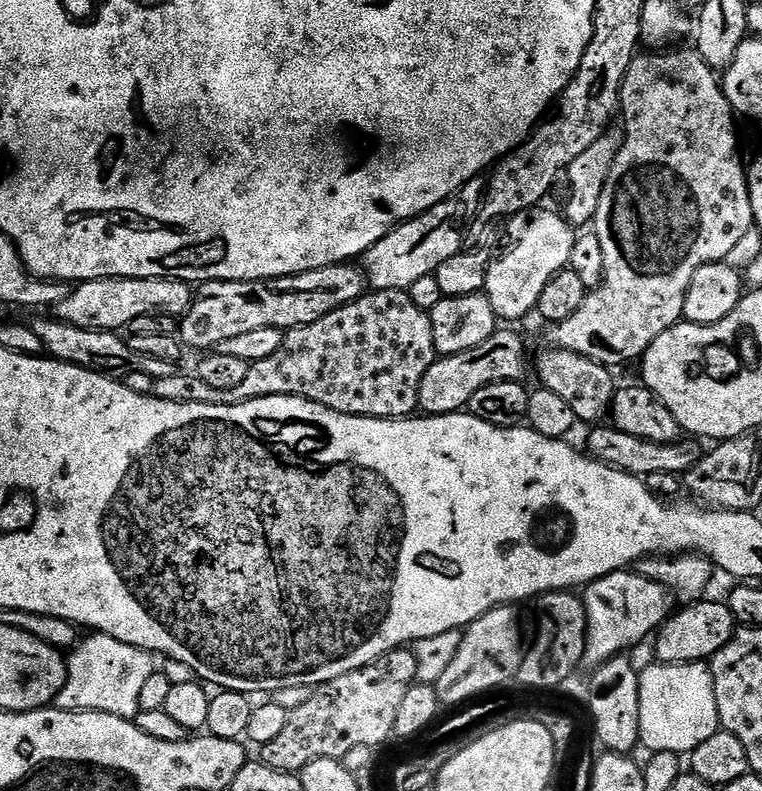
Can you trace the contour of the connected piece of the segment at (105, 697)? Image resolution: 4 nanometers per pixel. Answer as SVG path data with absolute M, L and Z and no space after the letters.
M93 631L67 653L66 659L66 682L56 695L55 707L63 712L101 712L135 721L136 715L141 712L138 693L154 670L153 653L138 646L130 646L126 642L118 642L118 638L110 638L104 632Z

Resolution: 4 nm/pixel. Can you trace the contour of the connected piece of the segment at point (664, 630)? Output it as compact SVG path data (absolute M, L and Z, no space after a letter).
M701 598L695 604L690 604L673 611L672 615L660 625L654 636L654 641L656 640L655 659L659 663L699 664L701 662L708 662L711 661L714 654L718 654L718 650L722 650L722 646L726 646L726 642L730 642L730 638L735 634L738 627L734 614L728 609L727 603L720 601L719 604L716 600L708 599Z

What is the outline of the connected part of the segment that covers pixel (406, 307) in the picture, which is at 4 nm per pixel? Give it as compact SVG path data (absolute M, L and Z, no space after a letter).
M372 290L357 300L351 300L346 306L326 314L326 318L318 318L318 322L287 329L278 351L270 354L270 358L262 358L262 362L250 364L250 374L246 374L242 386L237 386L234 390L213 390L194 374L188 373L187 376L184 370L177 370L170 378L157 380L152 395L160 400L179 404L225 404L226 406L267 396L297 396L340 412L343 416L398 420L417 415L422 378L426 378L426 370L430 370L430 366L437 358L431 315L414 303L414 298L410 298L407 290L403 292Z

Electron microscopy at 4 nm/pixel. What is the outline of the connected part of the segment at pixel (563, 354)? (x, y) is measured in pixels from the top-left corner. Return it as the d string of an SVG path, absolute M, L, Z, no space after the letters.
M548 346L545 352L535 353L534 356L534 376L536 376L540 381L538 381L539 387L545 388L546 390L554 390L554 394L559 394L559 396L565 400L565 402L571 406L576 415L577 421L584 422L584 420L596 420L592 422L600 422L600 420L609 415L612 400L616 396L616 390L618 387L618 381L612 377L613 369L606 364L599 364L594 362L590 358L586 358L582 354L574 354L570 350L565 348L558 348L555 346Z

